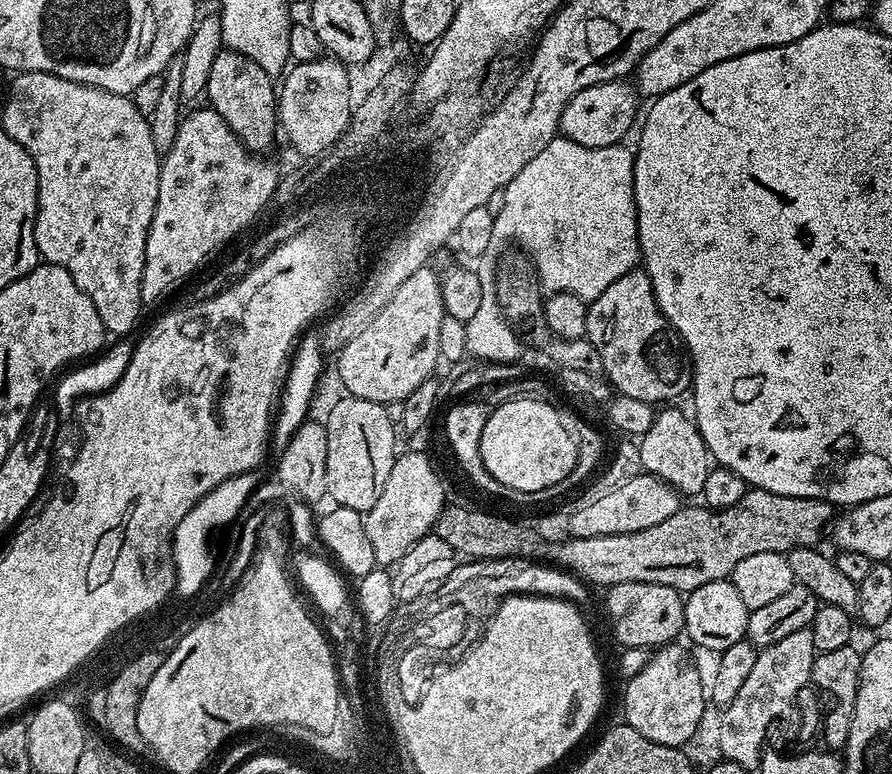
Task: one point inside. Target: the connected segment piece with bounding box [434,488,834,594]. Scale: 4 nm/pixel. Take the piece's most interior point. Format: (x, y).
(695, 545)

